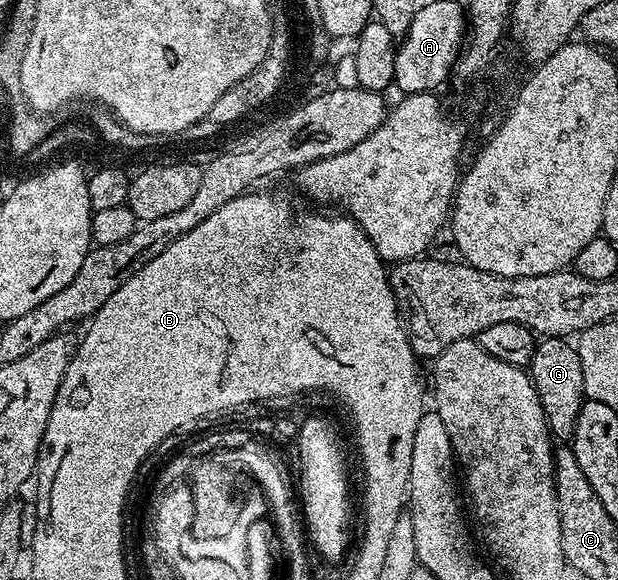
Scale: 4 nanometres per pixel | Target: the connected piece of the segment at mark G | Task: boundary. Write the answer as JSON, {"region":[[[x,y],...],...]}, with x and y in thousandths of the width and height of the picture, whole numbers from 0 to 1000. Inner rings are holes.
{"region":[[[882,581],[864,597],[853,638],[866,664],[866,678],[872,678],[888,748],[896,759],[926,759],[930,733],[937,726],[937,705],[948,690],[943,671],[943,643],[948,636],[937,624],[932,597],[919,583]]]}

